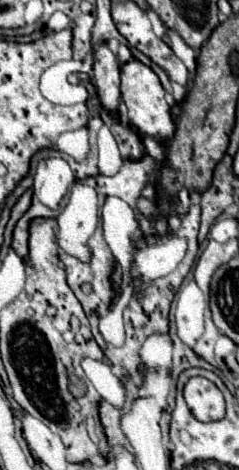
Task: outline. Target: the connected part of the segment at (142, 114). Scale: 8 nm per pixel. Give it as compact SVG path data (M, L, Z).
M130 59L128 63L124 63L120 67L122 73L122 99L128 107L128 119L130 123L140 131L146 133L150 137L154 137L156 141L166 141L174 135L174 121L172 121L172 113L170 113L170 105L166 101L166 93L160 85L158 75L144 63L140 63L138 59Z

